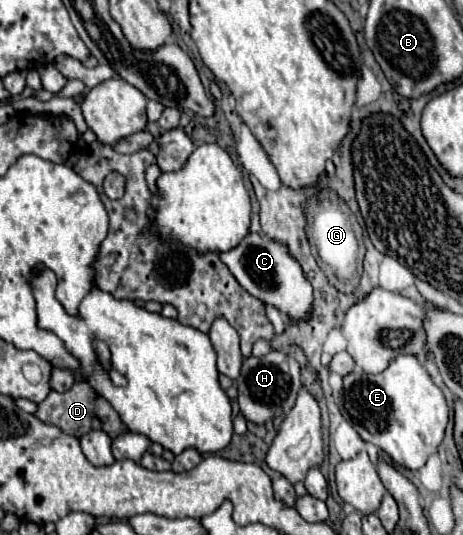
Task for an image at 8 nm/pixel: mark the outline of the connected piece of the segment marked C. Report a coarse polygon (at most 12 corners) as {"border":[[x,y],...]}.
{"border":[[249,233],[219,257],[241,287],[297,321],[311,283],[277,241]]}

